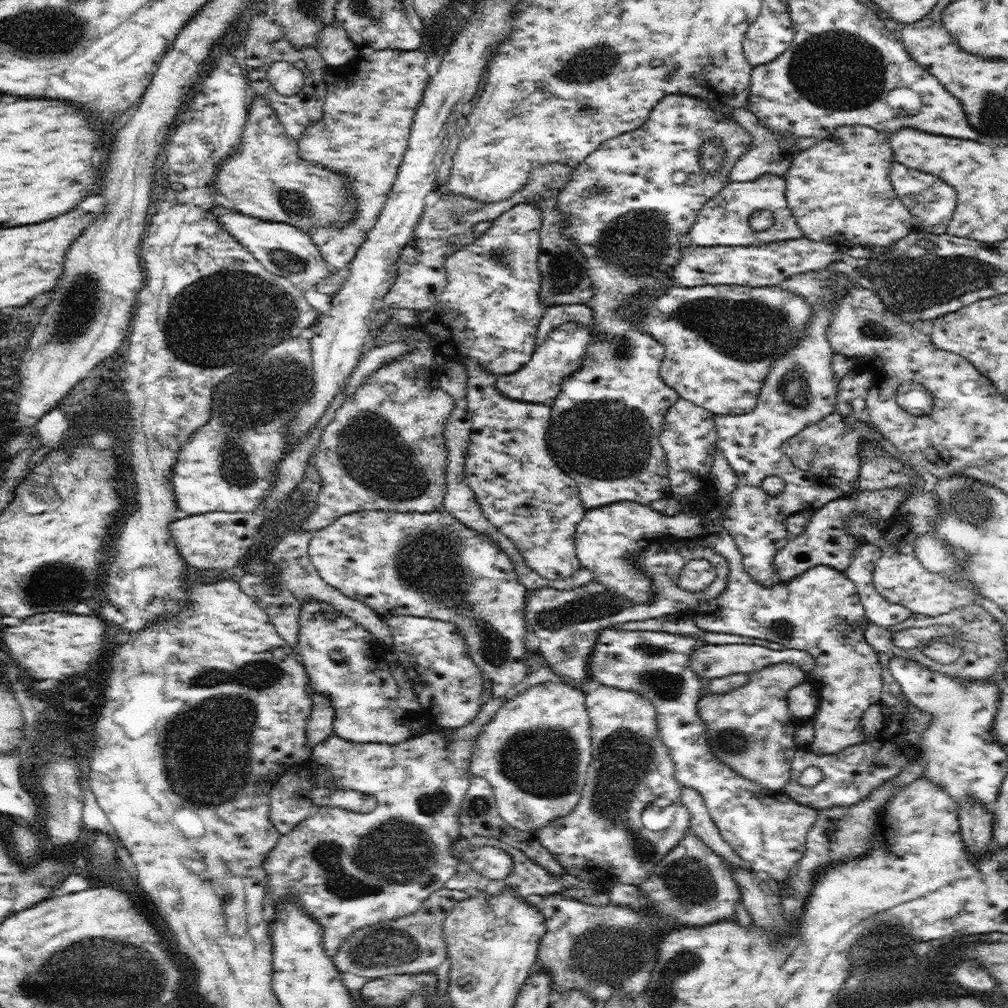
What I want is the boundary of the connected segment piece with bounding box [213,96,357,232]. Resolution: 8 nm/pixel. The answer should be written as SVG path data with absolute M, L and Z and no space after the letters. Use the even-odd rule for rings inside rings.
M253 98L251 106L247 106L247 120L241 132L241 146L235 150L231 158L227 158L221 168L217 168L215 176L215 202L219 206L229 208L229 210L239 210L241 214L261 218L261 220L273 220L273 222L283 222L291 224L303 232L311 228L321 228L321 226L345 226L349 220L355 218L357 212L357 200L351 196L351 182L345 174L331 172L319 164L299 160L299 144L295 138L289 138L275 118L275 112L271 106L265 102L265 98Z

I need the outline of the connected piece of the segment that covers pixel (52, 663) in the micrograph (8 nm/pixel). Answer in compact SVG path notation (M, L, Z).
M49 612L25 618L21 626L5 628L3 642L13 658L35 678L65 678L81 674L95 664L105 652L107 622L99 616L77 616L75 612Z

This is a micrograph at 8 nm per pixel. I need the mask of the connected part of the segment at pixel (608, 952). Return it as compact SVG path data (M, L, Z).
M691 830L685 832L681 842L653 868L647 882L637 886L643 896L649 900L649 906L641 906L639 910L627 908L627 906L591 906L583 904L571 896L563 896L559 892L549 894L543 898L543 902L531 904L535 906L543 916L547 924L547 932L543 934L539 942L539 956L535 962L533 972L545 970L553 978L553 992L559 994L563 990L583 990L591 1000L609 1000L613 994L627 996L635 1000L649 984L651 970L657 962L657 946L661 938L675 926L709 926L715 922L737 922L733 906L735 902L741 902L741 892L737 888L737 882L733 880L731 870L723 864L723 858L715 854L703 840L693 834Z

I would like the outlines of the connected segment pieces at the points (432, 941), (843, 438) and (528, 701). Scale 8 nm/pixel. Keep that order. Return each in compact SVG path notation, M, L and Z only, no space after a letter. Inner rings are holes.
M443 886L431 892L431 896L427 896L427 900L421 904L421 908L415 910L415 914L397 920L383 920L375 926L365 926L357 930L339 946L337 954L331 958L341 974L351 972L371 980L399 976L399 974L415 974L423 970L433 972L447 956L447 946L443 942L445 916L455 904L467 898L469 898L467 892L447 890Z
M839 412L823 416L823 420L805 426L795 436L785 440L781 450L783 450L785 456L789 456L793 466L797 466L803 472L811 472L815 478L827 480L829 484L837 486L845 496L849 496L849 494L855 494L857 488L859 488L859 462L863 458L861 456L861 446L865 442L877 442L883 450L887 448L891 452L891 456L899 458L889 448L889 444L879 436L879 432L873 426L869 426L869 422L861 420L855 426L847 426Z
M537 684L527 692L507 700L493 720L483 728L473 748L469 762L469 774L481 776L495 792L499 816L513 828L523 832L535 832L547 826L555 818L569 814L579 804L581 788L587 772L587 764L593 760L591 750L591 722L585 708L585 694L579 688L567 684Z

